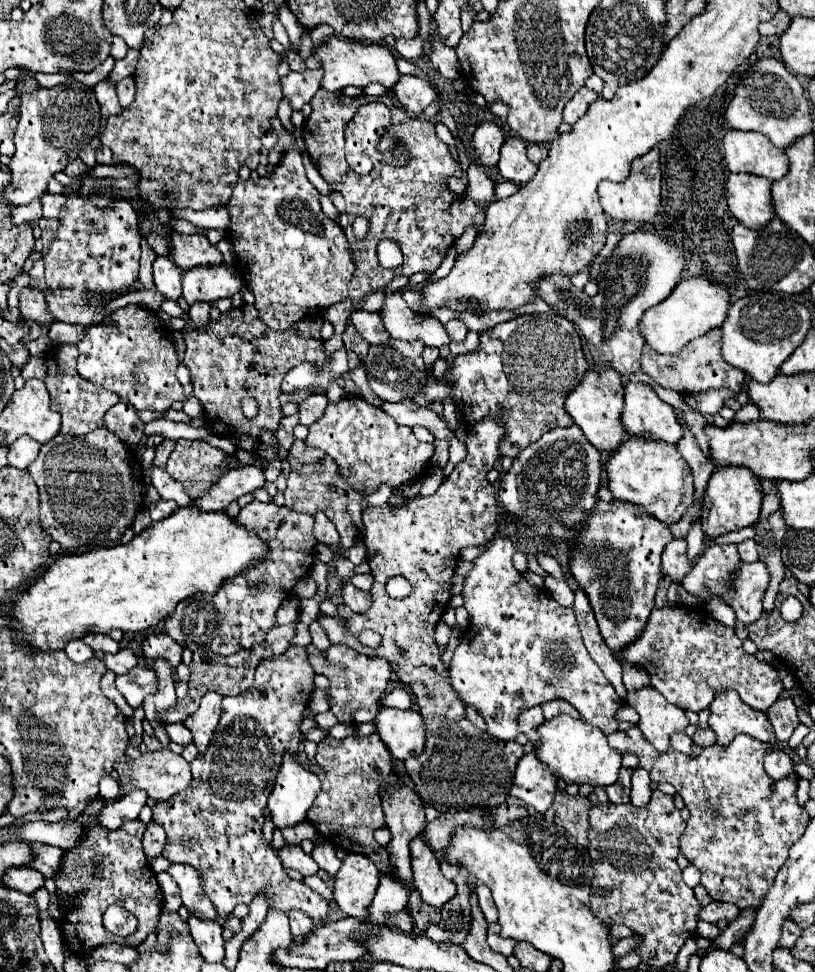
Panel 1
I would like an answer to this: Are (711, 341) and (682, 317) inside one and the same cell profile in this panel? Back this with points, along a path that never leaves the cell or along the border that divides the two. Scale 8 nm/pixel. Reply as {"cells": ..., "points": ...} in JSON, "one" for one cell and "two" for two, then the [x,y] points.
{"cells":"two","points":[[645,345],[650,346],[652,350],[660,354],[677,354],[680,353],[680,350],[688,342],[704,336],[706,332],[714,328],[720,327]]}

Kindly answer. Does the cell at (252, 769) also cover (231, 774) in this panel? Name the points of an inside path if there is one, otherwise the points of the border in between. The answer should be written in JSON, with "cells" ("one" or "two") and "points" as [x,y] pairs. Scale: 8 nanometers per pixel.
{"cells":"one","points":[[240,771]]}

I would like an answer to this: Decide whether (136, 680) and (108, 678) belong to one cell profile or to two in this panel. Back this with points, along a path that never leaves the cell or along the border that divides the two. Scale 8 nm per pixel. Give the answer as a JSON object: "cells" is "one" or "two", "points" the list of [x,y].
{"cells":"two","points":[[116,676],[115,683],[117,689],[124,695],[126,702],[128,702],[128,704],[134,709]]}

